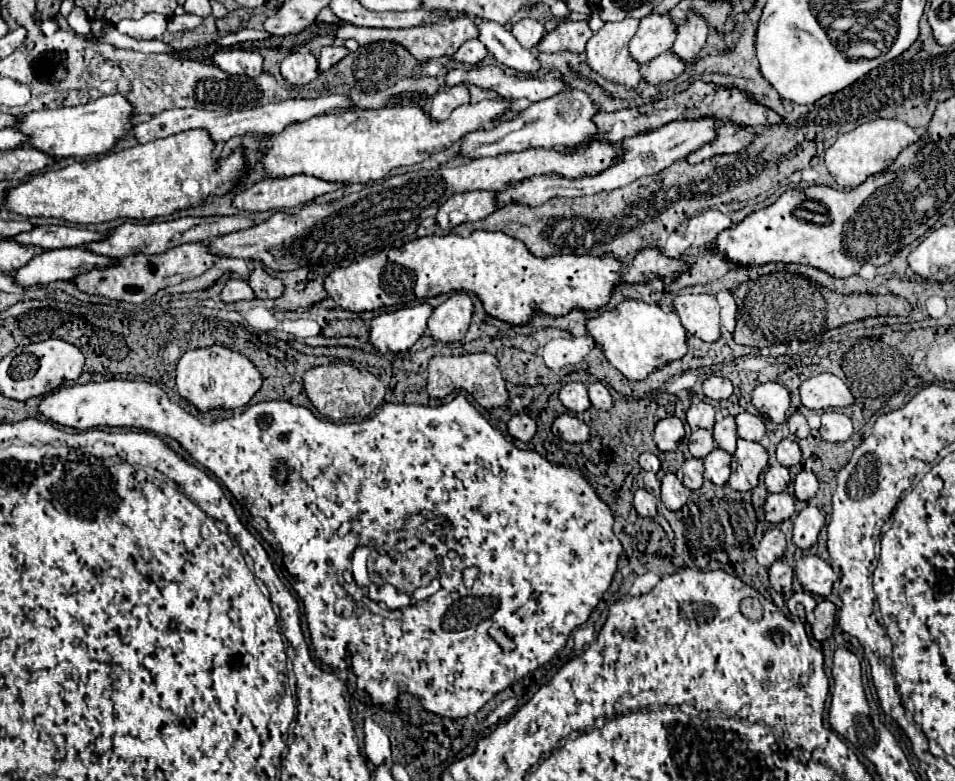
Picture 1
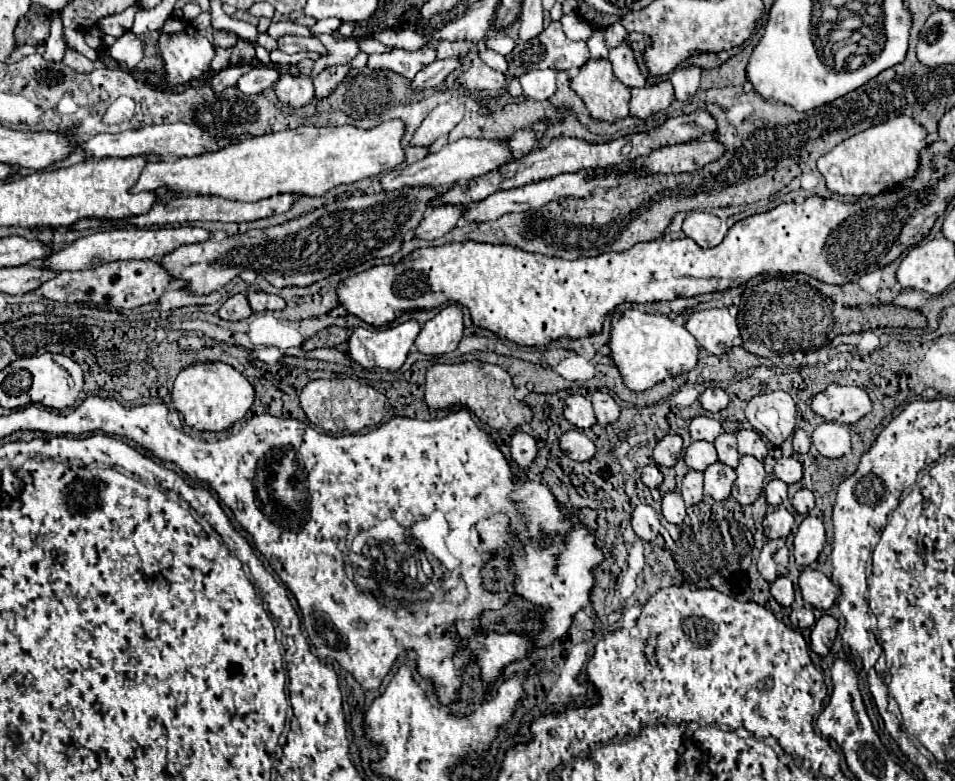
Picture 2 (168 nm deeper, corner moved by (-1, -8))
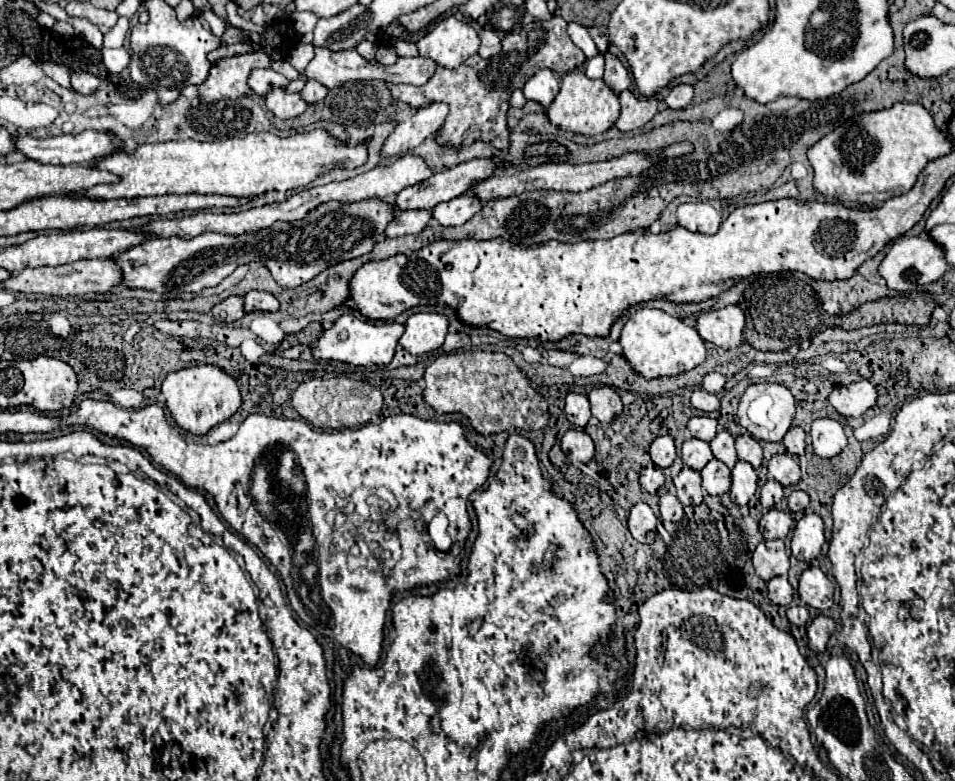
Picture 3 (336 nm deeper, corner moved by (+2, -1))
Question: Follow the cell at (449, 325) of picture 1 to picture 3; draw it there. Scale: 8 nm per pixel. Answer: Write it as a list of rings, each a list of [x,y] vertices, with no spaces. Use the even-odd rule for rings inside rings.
[[[414,313],[404,325],[406,331],[398,343],[412,355],[436,351],[448,333],[448,319],[438,313]]]

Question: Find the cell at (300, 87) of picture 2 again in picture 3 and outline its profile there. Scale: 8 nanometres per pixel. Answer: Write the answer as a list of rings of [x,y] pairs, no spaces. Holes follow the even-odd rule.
[[[272,89],[266,95],[266,107],[274,113],[274,117],[288,121],[306,111],[306,103],[300,99],[298,93],[286,93],[284,89]]]

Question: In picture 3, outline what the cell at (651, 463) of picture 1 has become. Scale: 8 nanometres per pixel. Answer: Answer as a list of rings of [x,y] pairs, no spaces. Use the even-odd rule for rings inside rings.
[[[648,465],[648,467],[644,467],[644,469],[640,471],[640,487],[642,487],[646,493],[654,495],[662,485],[664,485],[664,473],[662,473],[660,467]]]

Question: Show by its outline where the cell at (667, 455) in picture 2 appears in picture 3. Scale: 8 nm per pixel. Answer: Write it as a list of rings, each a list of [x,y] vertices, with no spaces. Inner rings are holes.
[[[662,435],[656,437],[650,445],[650,457],[654,461],[654,465],[658,465],[660,469],[666,469],[674,463],[676,459],[676,447],[674,447],[674,439],[670,435]]]

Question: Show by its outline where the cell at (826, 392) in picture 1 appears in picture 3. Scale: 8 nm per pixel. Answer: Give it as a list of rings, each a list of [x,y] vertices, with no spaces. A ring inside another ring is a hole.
[[[858,381],[848,387],[834,389],[828,397],[828,403],[844,417],[860,417],[870,407],[876,405],[878,393],[870,381]]]

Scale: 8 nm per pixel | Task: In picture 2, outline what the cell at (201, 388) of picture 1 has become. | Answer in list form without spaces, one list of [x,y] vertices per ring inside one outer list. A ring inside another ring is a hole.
[[[197,362],[179,372],[171,390],[171,398],[189,426],[193,426],[195,430],[219,432],[227,430],[249,412],[255,398],[255,390],[249,380],[229,364]]]

